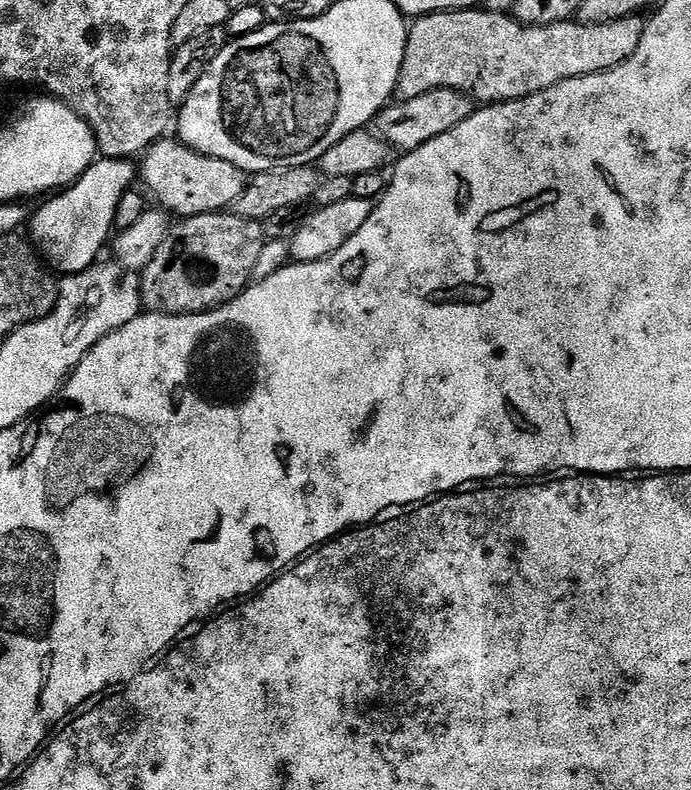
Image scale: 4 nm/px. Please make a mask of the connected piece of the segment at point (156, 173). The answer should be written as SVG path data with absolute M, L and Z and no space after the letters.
M168 139L157 140L142 156L142 180L144 176L145 184L143 187L156 195L156 200L160 203L157 205L169 213L177 212L177 217L180 218L231 209L244 192L244 171L225 160L204 156L179 139Z

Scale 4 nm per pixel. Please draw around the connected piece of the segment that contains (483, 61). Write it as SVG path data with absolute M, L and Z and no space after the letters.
M483 7L465 8L463 12L435 12L429 16L421 16L411 21L408 30L408 41L406 50L402 58L402 66L398 74L395 95L401 100L418 98L418 94L426 94L435 88L449 88L464 92L467 96L472 97L476 102L503 102L506 100L517 100L526 98L530 94L538 94L550 86L554 86L563 80L578 78L579 76L589 76L595 72L609 72L612 68L617 68L622 62L626 62L638 50L638 42L642 42L644 25L646 23L643 15L627 16L618 18L618 22L606 22L605 24L582 24L572 20L561 20L558 24L547 24L546 26L525 26L516 19L515 15L504 12L484 12Z

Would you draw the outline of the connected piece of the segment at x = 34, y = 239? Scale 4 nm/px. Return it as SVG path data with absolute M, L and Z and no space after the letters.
M128 158L97 159L80 175L75 184L70 184L59 194L45 199L45 204L37 212L31 213L31 243L57 273L84 272L101 259L100 251L103 248L105 251L116 228L118 202L122 202L122 194L130 191L133 187L132 179L135 176L137 179L138 176L137 165L135 168L132 164L135 163Z

